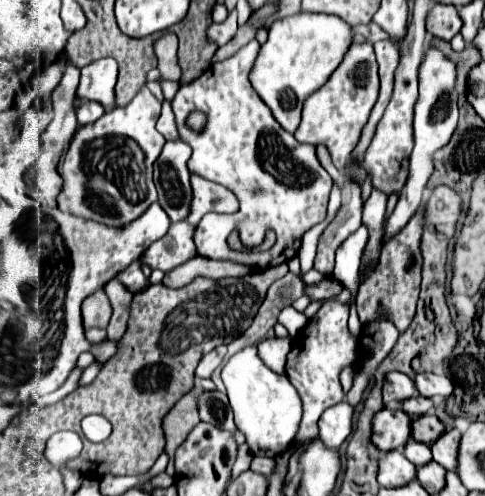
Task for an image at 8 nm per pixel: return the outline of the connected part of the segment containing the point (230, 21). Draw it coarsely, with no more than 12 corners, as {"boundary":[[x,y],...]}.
{"boundary":[[236,11],[208,29],[210,41],[224,45],[236,35]]}

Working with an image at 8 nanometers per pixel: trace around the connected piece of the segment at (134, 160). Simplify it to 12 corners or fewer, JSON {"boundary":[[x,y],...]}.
{"boundary":[[160,101],[74,133],[62,211],[122,227],[158,199]]}

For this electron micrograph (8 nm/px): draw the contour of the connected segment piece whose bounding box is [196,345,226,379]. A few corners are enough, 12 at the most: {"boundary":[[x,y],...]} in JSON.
{"boundary":[[226,345],[204,355],[196,375],[210,379],[226,355]]}

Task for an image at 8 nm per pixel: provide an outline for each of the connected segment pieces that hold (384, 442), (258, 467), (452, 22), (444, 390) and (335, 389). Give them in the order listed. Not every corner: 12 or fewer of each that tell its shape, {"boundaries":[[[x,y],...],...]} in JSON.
{"boundaries":[[[382,409],[374,417],[380,451],[404,447],[412,437],[412,417]],[[254,457],[250,469],[270,477],[276,471],[276,459]],[[434,5],[426,27],[450,41],[462,29],[454,5]],[[444,375],[414,377],[418,393],[430,399],[450,397],[454,383]],[[324,303],[292,339],[286,375],[304,405],[296,441],[344,401],[358,357],[348,309]]]}

